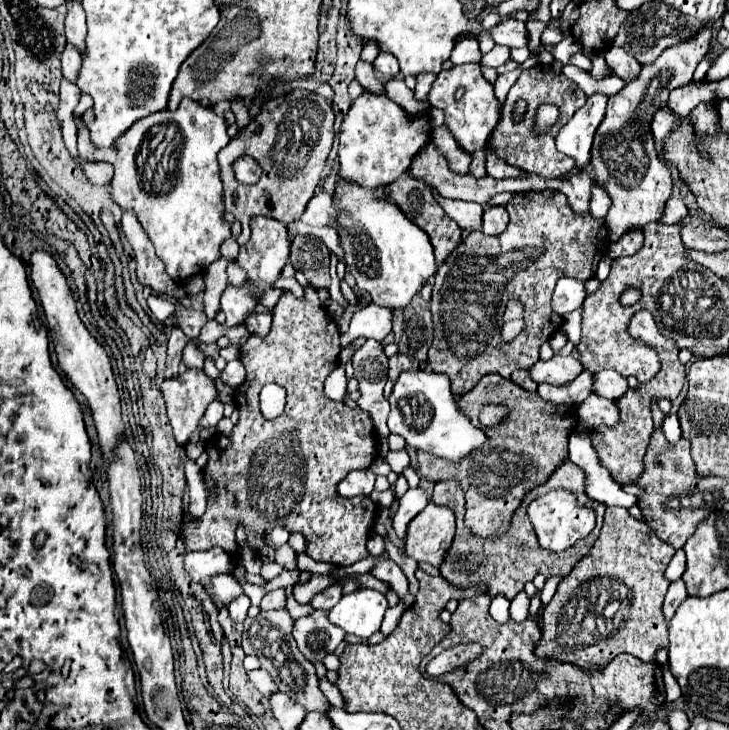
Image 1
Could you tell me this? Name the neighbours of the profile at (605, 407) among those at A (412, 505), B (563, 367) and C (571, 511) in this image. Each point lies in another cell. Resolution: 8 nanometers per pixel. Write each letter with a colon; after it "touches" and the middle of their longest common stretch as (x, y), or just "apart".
A: apart
B: apart
C: apart

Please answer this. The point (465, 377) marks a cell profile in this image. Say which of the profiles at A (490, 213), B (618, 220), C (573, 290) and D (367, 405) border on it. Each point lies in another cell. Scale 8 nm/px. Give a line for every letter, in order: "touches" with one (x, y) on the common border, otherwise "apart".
A: touches (504, 230)
B: touches (607, 230)
C: touches (554, 290)
D: apart

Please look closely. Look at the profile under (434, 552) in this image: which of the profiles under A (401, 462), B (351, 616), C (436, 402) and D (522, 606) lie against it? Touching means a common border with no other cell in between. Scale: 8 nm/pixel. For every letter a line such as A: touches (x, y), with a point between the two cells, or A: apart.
A: apart
B: apart
C: apart
D: apart

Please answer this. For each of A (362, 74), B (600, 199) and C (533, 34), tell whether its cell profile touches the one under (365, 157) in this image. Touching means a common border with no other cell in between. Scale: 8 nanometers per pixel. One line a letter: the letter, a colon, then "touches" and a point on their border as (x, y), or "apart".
A: touches (374, 94)
B: apart
C: apart

